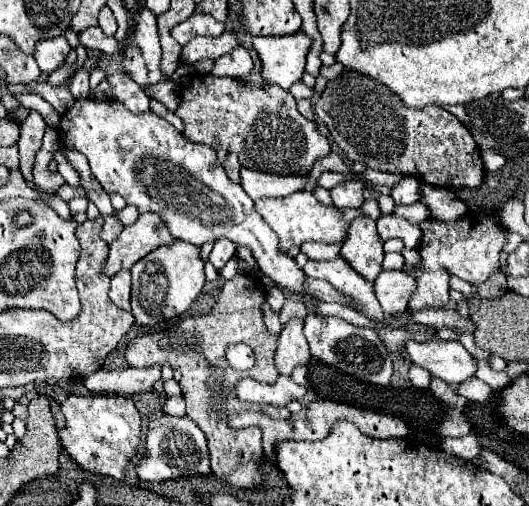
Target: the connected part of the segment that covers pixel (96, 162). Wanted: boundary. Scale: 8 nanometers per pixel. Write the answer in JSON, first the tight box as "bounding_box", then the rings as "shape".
{"bounding_box":[58,99,306,293],"shape":[[[80,99],[74,103],[68,113],[62,115],[58,125],[60,143],[66,149],[80,151],[86,155],[92,175],[98,179],[102,189],[106,193],[120,193],[128,205],[136,205],[140,213],[152,211],[160,215],[160,219],[168,225],[170,233],[176,239],[182,239],[186,243],[192,243],[196,247],[204,245],[206,241],[216,239],[230,239],[236,245],[246,245],[252,249],[258,267],[264,275],[268,275],[272,281],[292,289],[306,293],[304,283],[304,271],[296,265],[294,259],[278,251],[278,237],[274,231],[262,221],[262,217],[254,209],[254,201],[244,193],[244,189],[238,183],[232,183],[226,175],[226,171],[220,167],[216,153],[212,147],[202,143],[192,143],[190,139],[184,139],[174,125],[170,125],[166,119],[154,115],[152,111],[134,115],[130,113],[120,101],[110,99],[104,103],[94,103],[92,99]]]}

